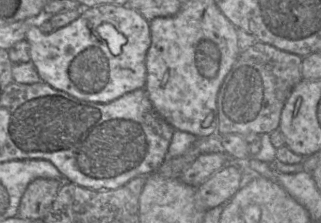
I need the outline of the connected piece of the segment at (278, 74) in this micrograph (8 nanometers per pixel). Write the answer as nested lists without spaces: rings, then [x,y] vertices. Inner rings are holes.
[[[256,42],[240,52],[224,78],[217,96],[217,138],[226,134],[270,134],[278,129],[282,108],[292,89],[303,78],[302,57]]]

